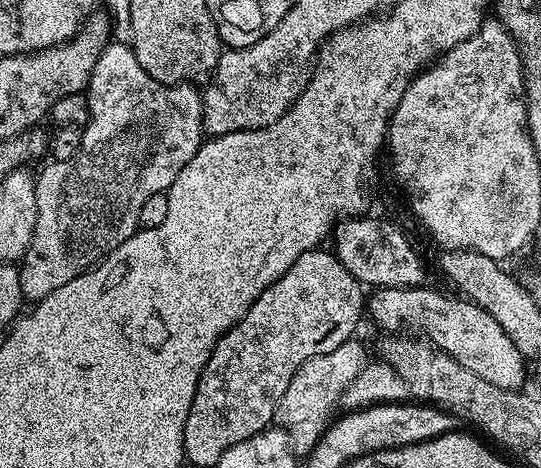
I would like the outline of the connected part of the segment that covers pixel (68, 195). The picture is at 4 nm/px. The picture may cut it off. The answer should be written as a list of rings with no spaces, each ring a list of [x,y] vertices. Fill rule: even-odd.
[[[110,42],[105,50],[97,58],[97,63],[93,67],[91,79],[87,83],[87,123],[81,127],[83,136],[79,152],[69,161],[51,161],[43,172],[38,172],[35,181],[35,192],[37,193],[37,225],[33,225],[33,241],[29,241],[29,249],[23,254],[21,262],[18,264],[19,277],[21,279],[21,293],[24,300],[38,301],[44,299],[53,289],[61,289],[61,285],[72,285],[80,277],[86,276],[94,268],[96,263],[104,259],[121,241],[125,241],[134,235],[139,227],[139,214],[141,204],[148,197],[153,197],[153,193],[166,191],[173,185],[177,173],[185,169],[185,165],[199,152],[199,148],[205,142],[205,132],[203,129],[203,97],[194,86],[172,85],[170,83],[158,83],[145,69],[141,69],[141,61],[137,61],[134,51],[126,43]]]

